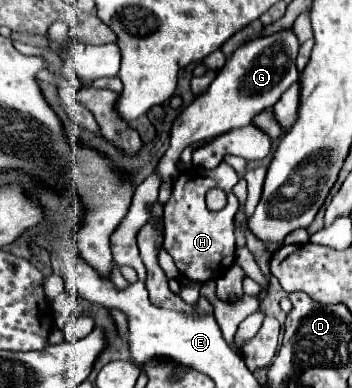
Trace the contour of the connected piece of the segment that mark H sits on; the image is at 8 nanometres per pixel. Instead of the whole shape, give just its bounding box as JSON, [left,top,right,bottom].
[163,162,239,282]

